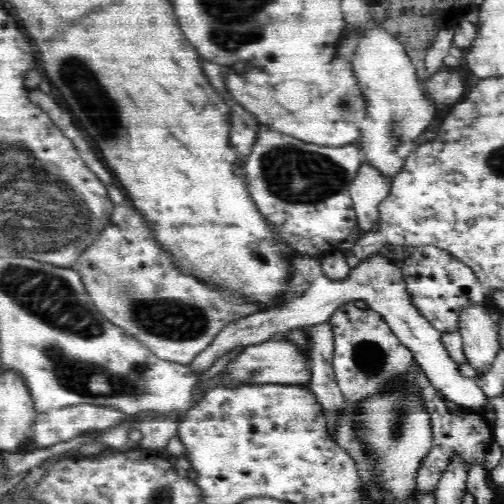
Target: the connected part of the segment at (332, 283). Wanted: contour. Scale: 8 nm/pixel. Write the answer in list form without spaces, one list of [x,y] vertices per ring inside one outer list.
[[[300,254],[292,263],[295,271],[301,274],[303,280],[309,282],[310,287],[302,295],[290,300],[289,303],[282,304],[281,307],[270,308],[264,312],[258,310],[238,318],[236,322],[230,322],[216,335],[210,347],[206,347],[189,364],[194,372],[208,370],[220,356],[238,346],[263,344],[290,332],[292,328],[306,328],[312,324],[326,322],[342,304],[366,300],[367,306],[382,315],[392,332],[410,349],[426,378],[430,379],[432,386],[438,389],[448,404],[453,408],[466,407],[479,415],[484,415],[484,406],[489,403],[489,398],[478,385],[478,379],[468,378],[458,370],[457,363],[450,358],[440,339],[442,332],[434,328],[413,305],[413,300],[406,290],[405,277],[402,276],[401,268],[394,265],[394,260],[372,255],[362,260],[360,264],[356,264],[344,280],[330,280],[324,276],[319,258]]]

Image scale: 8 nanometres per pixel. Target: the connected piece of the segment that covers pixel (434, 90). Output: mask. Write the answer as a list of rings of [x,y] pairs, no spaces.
[[[441,68],[426,82],[426,93],[428,98],[434,100],[435,104],[446,104],[454,106],[464,98],[466,86],[455,70]]]

